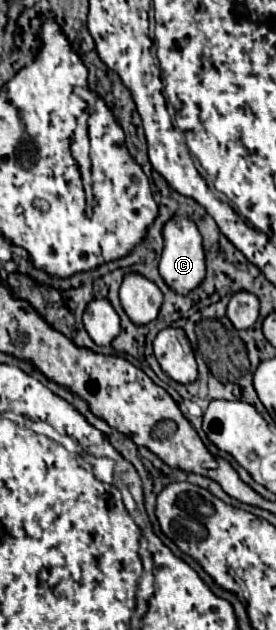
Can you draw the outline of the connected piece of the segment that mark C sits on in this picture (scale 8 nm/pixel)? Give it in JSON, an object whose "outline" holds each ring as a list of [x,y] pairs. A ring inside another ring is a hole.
{"outline":[[[176,214],[164,226],[164,252],[160,258],[160,276],[176,294],[190,294],[190,290],[196,290],[206,278],[206,258],[204,258],[202,236],[194,226],[194,222],[188,220],[186,216]]]}

